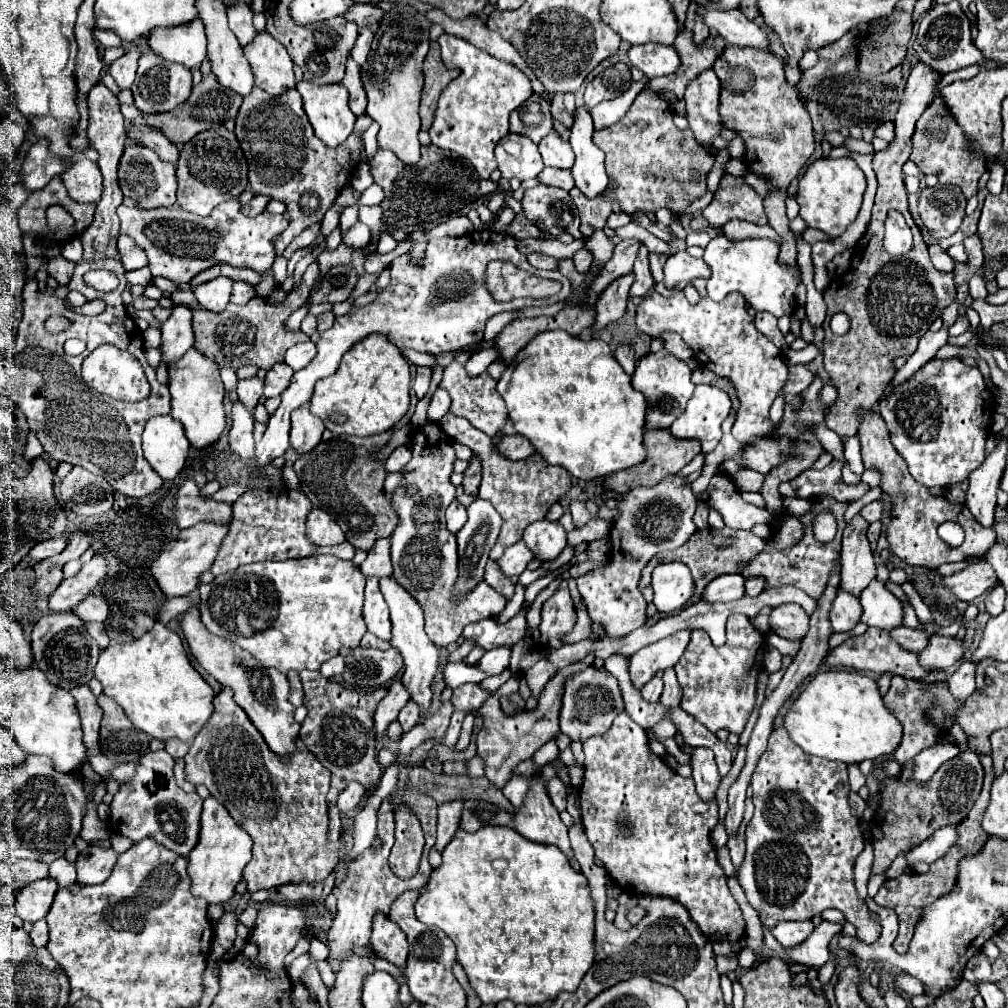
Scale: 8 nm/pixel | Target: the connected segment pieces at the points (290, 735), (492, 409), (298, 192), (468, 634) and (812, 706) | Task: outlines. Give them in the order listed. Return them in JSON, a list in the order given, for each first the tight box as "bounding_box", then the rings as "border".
[{"bounding_box":[180,604,300,756],"border":[[[192,604],[184,612],[184,616],[180,620],[180,628],[186,636],[188,648],[190,648],[192,656],[196,658],[196,662],[218,684],[222,684],[234,692],[234,702],[244,708],[244,712],[248,714],[252,724],[260,730],[260,734],[264,736],[264,740],[272,748],[272,752],[276,752],[278,756],[292,754],[296,750],[294,738],[298,736],[300,724],[294,720],[294,706],[288,702],[290,686],[286,682],[286,676],[282,672],[278,672],[276,668],[264,668],[250,656],[250,652],[242,650],[238,644],[206,632],[206,626],[200,622],[200,612],[198,612],[196,604]]]},{"bounding_box":[438,362,508,438],"border":[[[452,362],[444,368],[442,380],[438,386],[444,388],[452,398],[448,412],[452,412],[454,416],[466,418],[470,424],[474,424],[478,430],[482,430],[490,438],[494,438],[502,432],[502,428],[508,420],[508,410],[506,410],[504,398],[496,392],[496,380],[488,372],[482,372],[478,376],[470,376],[460,362]]]},{"bounding_box":[234,88,360,254],"border":[[[254,88],[254,92],[250,92],[250,96],[246,96],[242,102],[242,108],[236,116],[234,134],[238,136],[250,166],[248,180],[252,192],[284,202],[292,216],[292,222],[274,244],[276,254],[282,254],[294,236],[298,236],[310,224],[322,220],[342,186],[350,184],[344,181],[346,174],[354,172],[358,166],[360,138],[350,134],[348,144],[342,144],[340,148],[328,148],[322,144],[304,114],[302,98],[296,88],[286,90],[278,98],[266,96],[266,92]]]},{"bounding_box":[462,608,526,650],"border":[[[522,608],[512,620],[506,624],[498,624],[496,620],[478,620],[462,630],[464,640],[476,642],[476,646],[490,650],[498,646],[512,646],[516,640],[524,638],[526,634],[526,610]]]},{"bounding_box":[784,670,902,764],"border":[[[848,670],[816,674],[788,710],[784,728],[804,752],[826,760],[860,764],[862,760],[888,756],[900,746],[902,740],[902,724],[882,700],[888,688],[890,674],[882,674],[877,684],[870,676]]]}]

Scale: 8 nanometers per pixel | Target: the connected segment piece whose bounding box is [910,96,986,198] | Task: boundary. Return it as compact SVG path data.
M936 96L934 102L926 108L926 112L920 116L912 144L914 144L914 150L910 154L910 160L924 174L936 174L942 184L958 186L966 198L972 198L978 192L978 180L986 172L986 162L980 158L974 158L974 154L968 150L966 136L962 136L960 128L954 124L954 118L950 116L950 112L946 112L940 96Z

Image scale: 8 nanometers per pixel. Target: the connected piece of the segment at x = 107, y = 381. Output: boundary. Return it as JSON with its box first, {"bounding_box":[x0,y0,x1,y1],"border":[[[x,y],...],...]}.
{"bounding_box":[81,344,150,400],"border":[[[110,344],[99,346],[92,351],[83,361],[81,378],[96,391],[113,397],[113,390],[116,398],[120,400],[142,400],[142,396],[148,396],[150,386],[144,376],[144,369],[130,352],[118,350]]]}

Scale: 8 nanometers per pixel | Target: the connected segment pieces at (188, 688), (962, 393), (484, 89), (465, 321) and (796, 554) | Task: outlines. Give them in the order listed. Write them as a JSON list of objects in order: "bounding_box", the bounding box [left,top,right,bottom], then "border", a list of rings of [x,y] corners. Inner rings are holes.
[{"bounding_box":[94,622,214,742],"border":[[[156,622],[150,632],[132,644],[112,644],[102,650],[94,674],[104,686],[104,694],[124,708],[130,722],[162,742],[172,738],[190,742],[214,712],[214,690],[190,666],[180,636],[162,622]]]},{"bounding_box":[878,358,992,488],"border":[[[958,358],[948,360],[930,360],[926,362],[908,382],[904,382],[900,388],[896,388],[888,398],[878,402],[878,412],[884,418],[890,440],[896,448],[896,452],[906,460],[912,476],[932,488],[932,486],[954,486],[958,482],[964,482],[972,470],[976,470],[984,458],[984,442],[988,438],[990,428],[990,416],[992,416],[992,394],[988,394],[988,388],[982,380],[982,374],[976,366],[964,366]]]},{"bounding_box":[428,34,532,178],"border":[[[442,34],[438,44],[446,68],[456,68],[460,74],[440,94],[434,122],[428,130],[430,140],[438,148],[452,150],[468,158],[478,170],[478,176],[490,178],[490,174],[496,170],[494,148],[508,134],[510,112],[532,96],[530,80],[512,64],[506,64],[488,52],[474,48],[470,42],[454,38],[452,34]]]},{"bounding_box":[254,230,570,468],"border":[[[480,230],[470,232],[458,238],[440,238],[430,240],[424,252],[424,258],[420,264],[416,264],[410,254],[402,254],[394,258],[388,266],[392,280],[388,288],[378,294],[378,298],[372,304],[366,304],[362,308],[352,308],[344,316],[336,316],[334,326],[320,334],[320,340],[316,342],[318,354],[316,358],[302,370],[298,370],[290,382],[290,386],[282,394],[282,402],[276,408],[276,412],[270,416],[268,428],[264,432],[262,442],[256,442],[254,446],[254,460],[258,468],[268,468],[274,458],[282,456],[286,448],[290,446],[288,434],[290,434],[290,414],[294,408],[302,406],[312,398],[314,384],[320,378],[332,376],[338,370],[338,364],[342,356],[364,336],[368,334],[384,334],[392,344],[398,348],[408,346],[426,354],[440,354],[440,352],[452,352],[460,350],[468,344],[480,342],[484,334],[486,320],[492,318],[498,312],[508,312],[514,308],[524,306],[542,306],[542,304],[554,304],[564,300],[570,294],[570,280],[562,276],[560,272],[546,272],[536,270],[528,264],[526,256],[518,250],[514,236],[504,232],[492,232],[492,230]],[[492,260],[504,260],[512,262],[514,266],[528,270],[536,276],[558,280],[562,284],[560,294],[544,300],[510,300],[510,302],[496,302],[490,292],[484,286],[484,270],[486,264]]]},{"bounding_box":[742,497,848,598],"border":[[[822,497],[811,501],[812,507],[808,514],[804,514],[800,520],[804,522],[806,526],[806,538],[798,544],[794,544],[792,548],[786,548],[786,550],[776,550],[774,548],[774,536],[770,536],[766,540],[766,552],[762,552],[762,556],[756,556],[754,558],[754,564],[750,564],[750,568],[746,568],[746,572],[742,572],[742,576],[764,576],[766,578],[766,584],[770,588],[778,588],[778,586],[784,586],[784,584],[792,584],[800,590],[804,590],[808,596],[812,598],[818,598],[822,594],[822,588],[826,588],[826,572],[830,570],[830,564],[834,564],[834,556],[838,556],[840,552],[840,540],[842,540],[842,528],[846,526],[844,522],[844,512],[848,508],[848,504],[844,502],[836,502],[833,498]],[[820,512],[830,512],[834,514],[836,518],[836,524],[838,524],[838,532],[834,536],[832,542],[816,542],[814,536],[812,536],[812,522],[814,518],[820,514]]]}]

